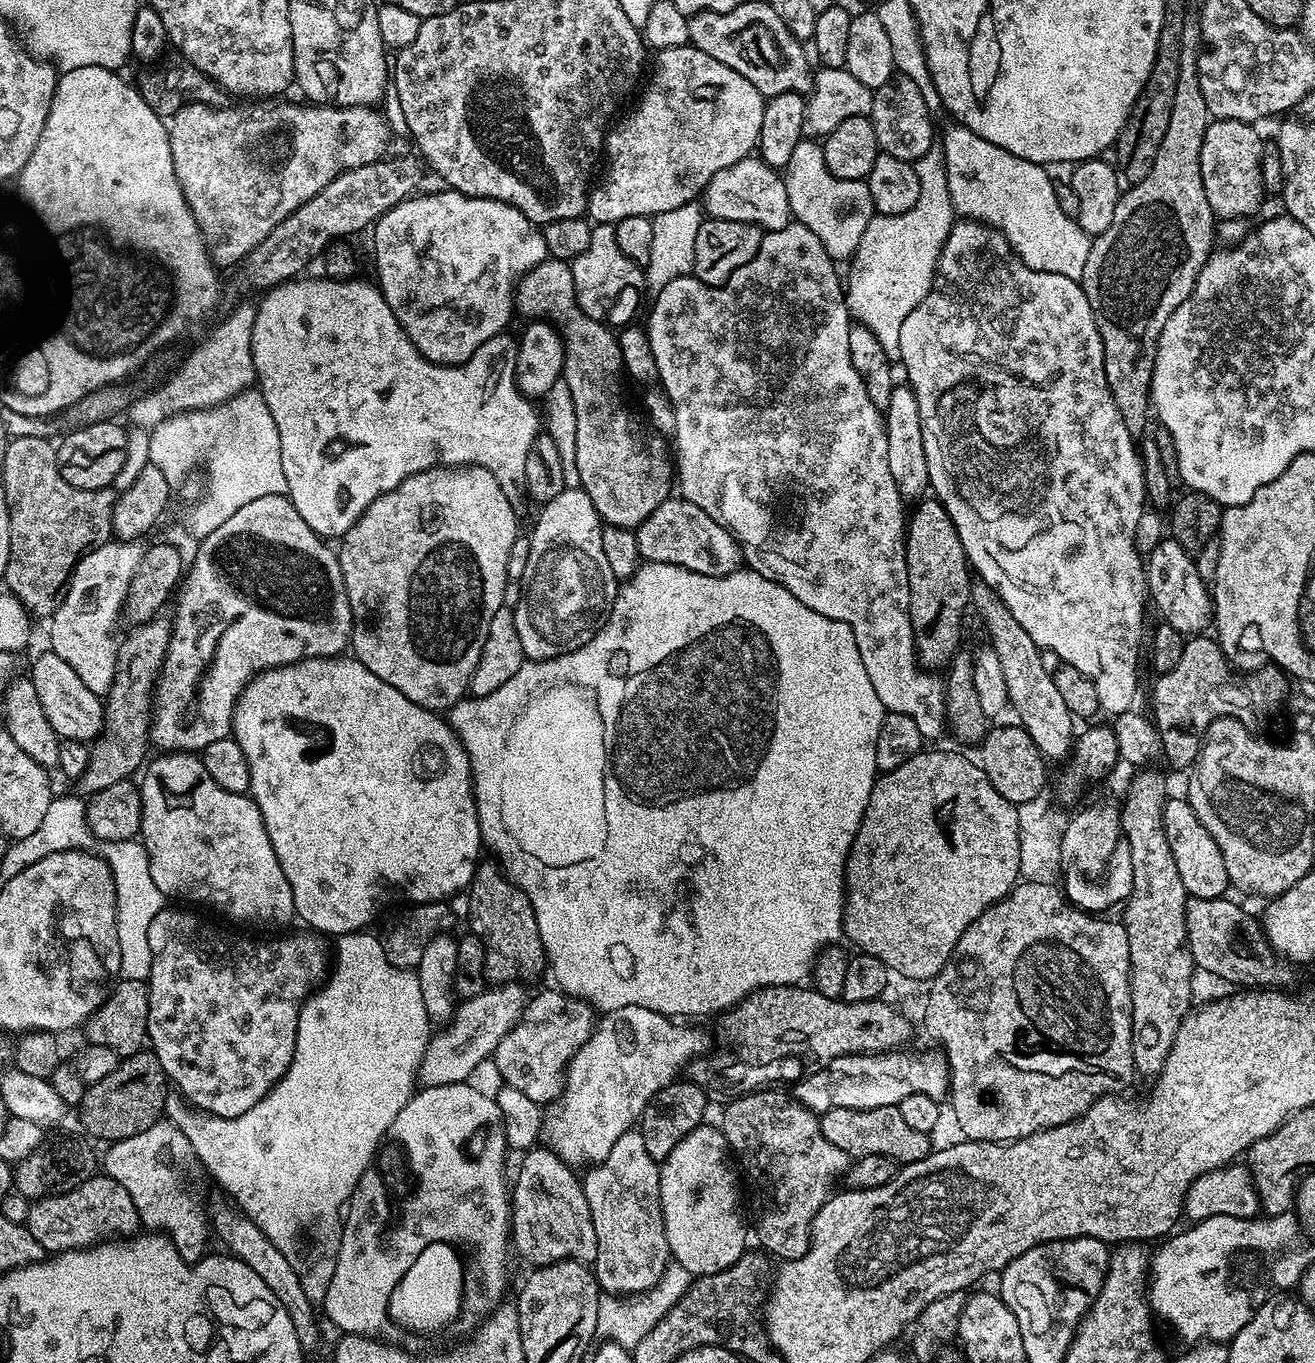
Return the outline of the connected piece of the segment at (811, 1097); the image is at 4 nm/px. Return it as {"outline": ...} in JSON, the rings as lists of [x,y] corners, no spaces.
{"outline":[[[907,1051],[866,1052],[862,1056],[843,1056],[827,1061],[817,1072],[796,1084],[794,1098],[811,1112],[823,1114],[835,1108],[874,1110],[878,1106],[899,1107],[903,1098],[911,1094],[925,1094],[945,1101],[950,1092],[951,1076],[948,1060],[942,1052],[906,1054]]]}

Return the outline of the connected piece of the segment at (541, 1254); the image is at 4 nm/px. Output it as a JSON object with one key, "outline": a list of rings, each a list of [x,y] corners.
{"outline":[[[537,1146],[529,1148],[527,1152],[523,1153],[520,1164],[520,1173],[517,1174],[516,1180],[514,1176],[514,1183],[510,1188],[510,1200],[512,1203],[512,1230],[510,1233],[510,1242],[514,1247],[514,1252],[521,1256],[524,1260],[529,1260],[532,1266],[545,1266],[547,1264],[557,1264],[563,1260],[576,1260],[579,1264],[587,1264],[589,1266],[595,1265],[596,1255],[598,1254],[598,1234],[594,1234],[594,1222],[590,1218],[590,1206],[586,1202],[586,1194],[584,1193],[584,1186],[579,1175],[575,1176],[573,1169],[562,1158],[558,1158],[556,1154],[550,1151],[547,1146]]]}

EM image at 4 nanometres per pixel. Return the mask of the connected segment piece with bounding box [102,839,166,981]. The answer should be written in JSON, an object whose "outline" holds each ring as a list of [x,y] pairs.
{"outline":[[[139,839],[123,840],[117,844],[104,844],[104,860],[116,879],[116,925],[120,946],[120,976],[126,980],[147,981],[152,969],[150,954],[150,922],[166,907],[166,898],[150,875],[148,852]]]}

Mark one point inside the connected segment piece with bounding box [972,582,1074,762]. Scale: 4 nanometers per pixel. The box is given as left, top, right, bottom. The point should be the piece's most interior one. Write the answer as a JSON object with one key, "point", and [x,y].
{"point":[1039,708]}

